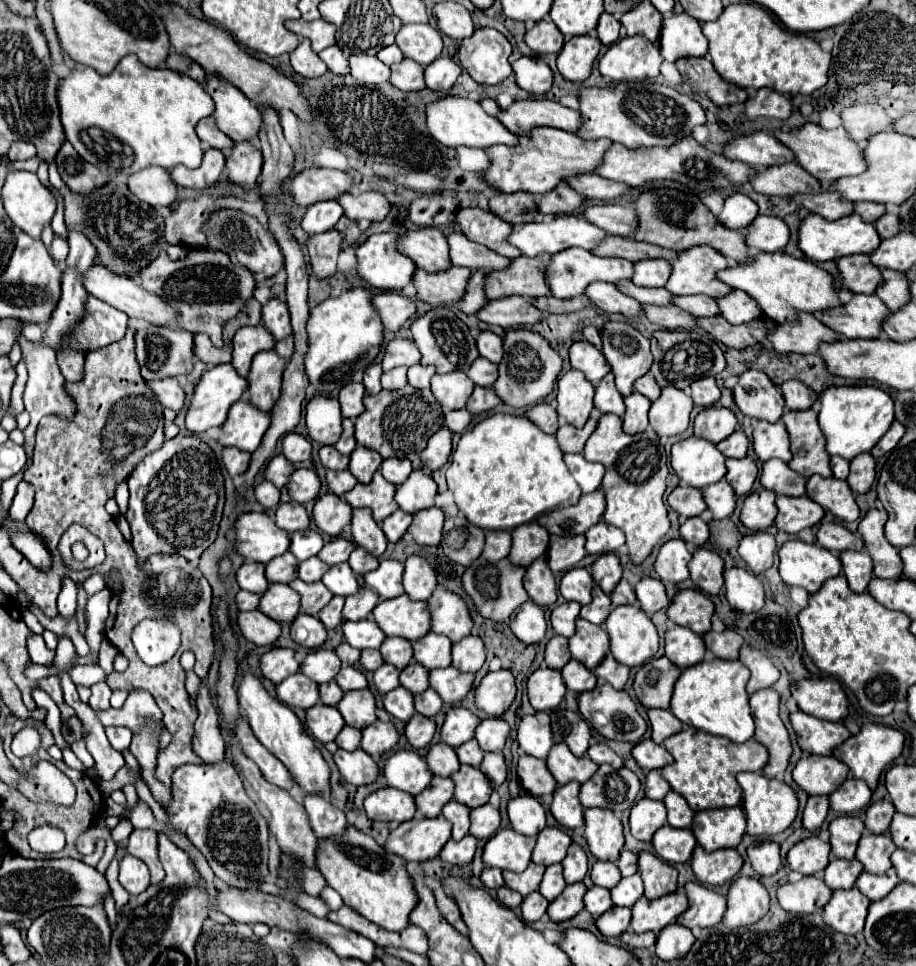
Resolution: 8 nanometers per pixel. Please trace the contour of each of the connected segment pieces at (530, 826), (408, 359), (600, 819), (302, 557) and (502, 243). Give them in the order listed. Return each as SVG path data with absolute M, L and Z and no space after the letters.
M532 795L512 799L508 803L508 817L510 817L512 829L520 835L536 837L546 827L544 807Z
M394 337L392 341L388 341L388 345L384 349L382 367L384 367L384 371L388 371L388 369L394 369L398 365L410 367L410 365L416 365L418 361L420 361L420 351L412 343L412 339Z
M584 809L588 849L600 861L616 863L624 847L622 823L610 809Z
M304 529L298 533L290 535L290 553L298 559L298 561L306 561L308 557L318 555L318 551L324 547L324 541L320 537L318 531L314 529Z
M474 207L474 209L460 209L458 215L456 215L456 221L460 223L462 233L470 241L482 243L488 249L492 249L498 255L504 255L508 259L514 259L514 257L520 255L518 249L512 247L506 241L506 237L510 235L512 227L506 221L502 221L500 217L496 217L494 213L478 209L478 207Z

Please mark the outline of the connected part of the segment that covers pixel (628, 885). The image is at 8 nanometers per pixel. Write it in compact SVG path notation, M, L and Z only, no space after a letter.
M636 873L632 877L622 879L616 887L610 889L612 891L612 901L614 905L622 905L622 907L632 907L642 895L644 895L644 885L642 885L642 877Z

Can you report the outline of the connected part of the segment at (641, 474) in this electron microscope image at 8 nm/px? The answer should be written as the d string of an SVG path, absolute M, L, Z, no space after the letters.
M606 413L600 417L596 431L586 441L584 457L606 467L602 479L602 489L606 493L604 521L624 531L630 559L634 565L640 565L670 529L668 511L662 501L668 479L668 459L658 435L652 429L638 435L626 435L622 431L622 419Z

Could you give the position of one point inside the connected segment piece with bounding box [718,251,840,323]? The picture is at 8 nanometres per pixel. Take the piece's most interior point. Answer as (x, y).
(781, 285)

